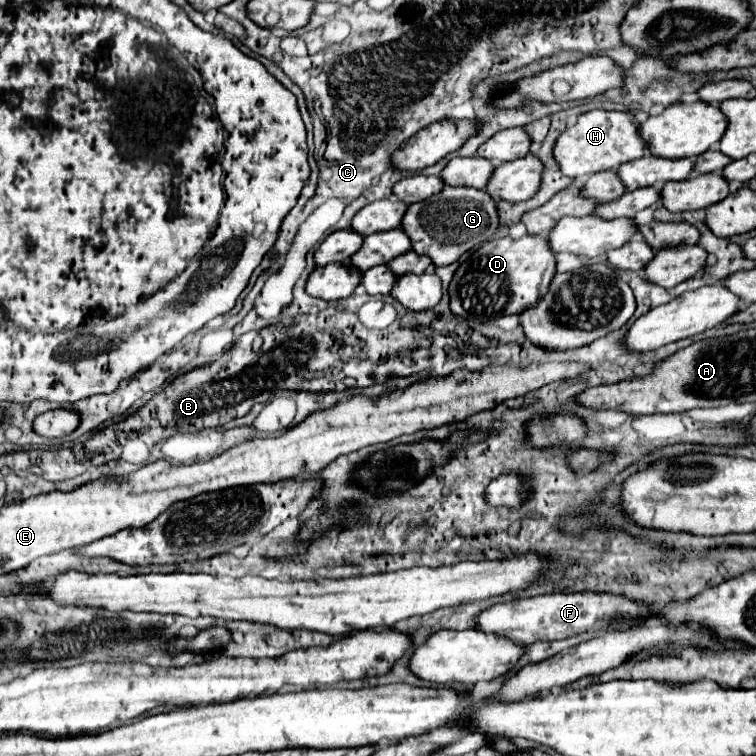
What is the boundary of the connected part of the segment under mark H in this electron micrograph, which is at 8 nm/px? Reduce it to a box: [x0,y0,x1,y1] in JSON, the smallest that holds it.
[552,109,644,175]

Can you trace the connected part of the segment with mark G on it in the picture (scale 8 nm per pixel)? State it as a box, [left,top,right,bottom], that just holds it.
[400,187,498,267]

